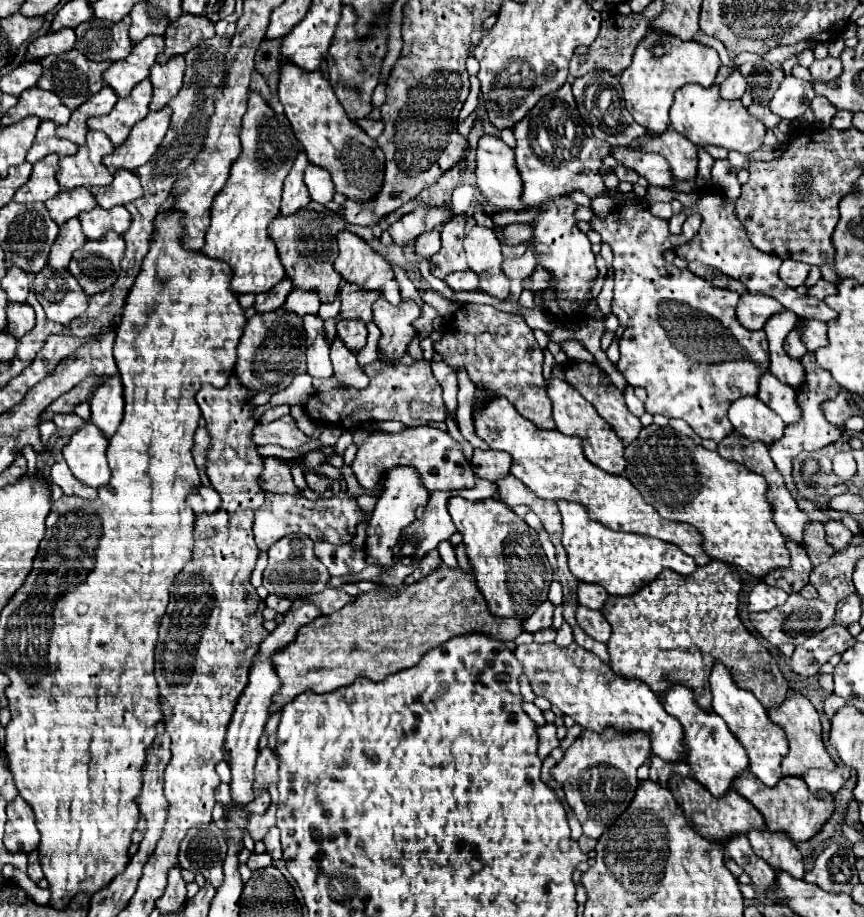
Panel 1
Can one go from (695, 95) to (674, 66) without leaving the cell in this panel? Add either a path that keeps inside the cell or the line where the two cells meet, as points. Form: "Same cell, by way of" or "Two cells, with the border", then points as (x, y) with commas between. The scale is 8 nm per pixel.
Two cells, with the border (670, 127), (669, 113), (675, 100), (675, 93), (682, 86), (697, 84), (704, 88), (709, 88), (715, 85)

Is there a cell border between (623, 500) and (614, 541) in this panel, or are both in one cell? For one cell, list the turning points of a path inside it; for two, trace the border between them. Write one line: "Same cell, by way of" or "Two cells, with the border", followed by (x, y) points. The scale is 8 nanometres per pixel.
Two cells, with the border (568, 501), (577, 502), (584, 506), (592, 520), (603, 524), (610, 530), (654, 537), (670, 544)

